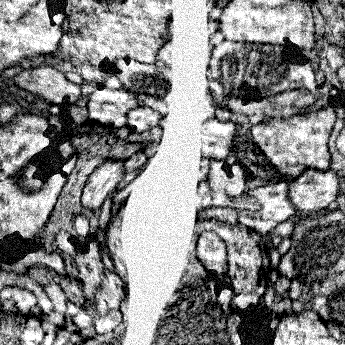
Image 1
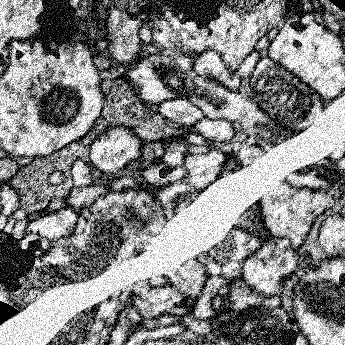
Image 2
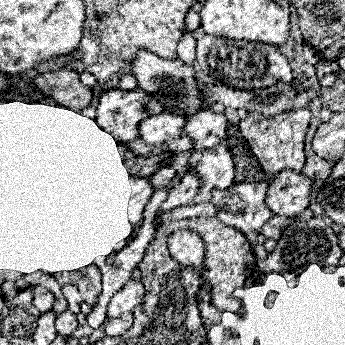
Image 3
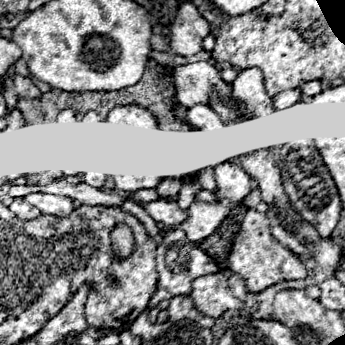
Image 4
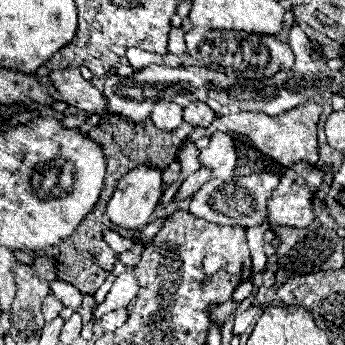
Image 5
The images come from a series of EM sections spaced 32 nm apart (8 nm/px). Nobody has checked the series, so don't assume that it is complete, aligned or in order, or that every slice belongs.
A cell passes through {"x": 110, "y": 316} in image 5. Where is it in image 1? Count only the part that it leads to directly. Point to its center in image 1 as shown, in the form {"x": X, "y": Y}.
{"x": 107, "y": 323}

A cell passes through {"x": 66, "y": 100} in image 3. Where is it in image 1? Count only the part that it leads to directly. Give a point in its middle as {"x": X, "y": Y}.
{"x": 49, "y": 83}

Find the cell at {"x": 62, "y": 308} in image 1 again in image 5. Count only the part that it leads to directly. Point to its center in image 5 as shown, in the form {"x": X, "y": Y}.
{"x": 70, "y": 296}

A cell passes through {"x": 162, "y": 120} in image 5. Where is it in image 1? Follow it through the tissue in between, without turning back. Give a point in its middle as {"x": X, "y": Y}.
{"x": 141, "y": 119}

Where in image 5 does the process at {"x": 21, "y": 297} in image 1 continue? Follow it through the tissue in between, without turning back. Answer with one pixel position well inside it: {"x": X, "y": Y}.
{"x": 51, "y": 308}

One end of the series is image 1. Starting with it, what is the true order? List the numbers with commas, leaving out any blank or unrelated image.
1, 3, 4, 2, 5

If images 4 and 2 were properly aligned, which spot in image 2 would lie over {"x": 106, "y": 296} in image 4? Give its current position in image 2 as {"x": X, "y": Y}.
{"x": 154, "y": 291}

